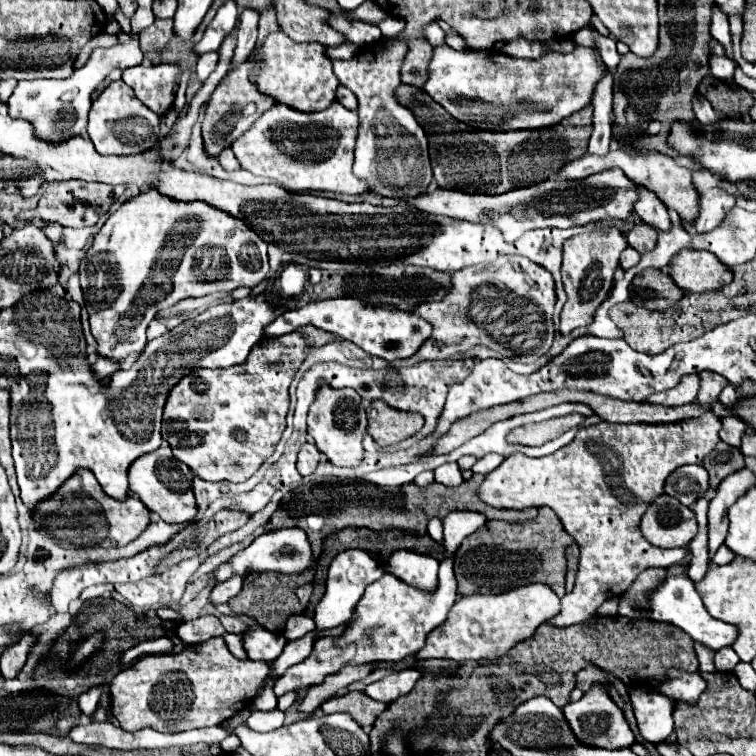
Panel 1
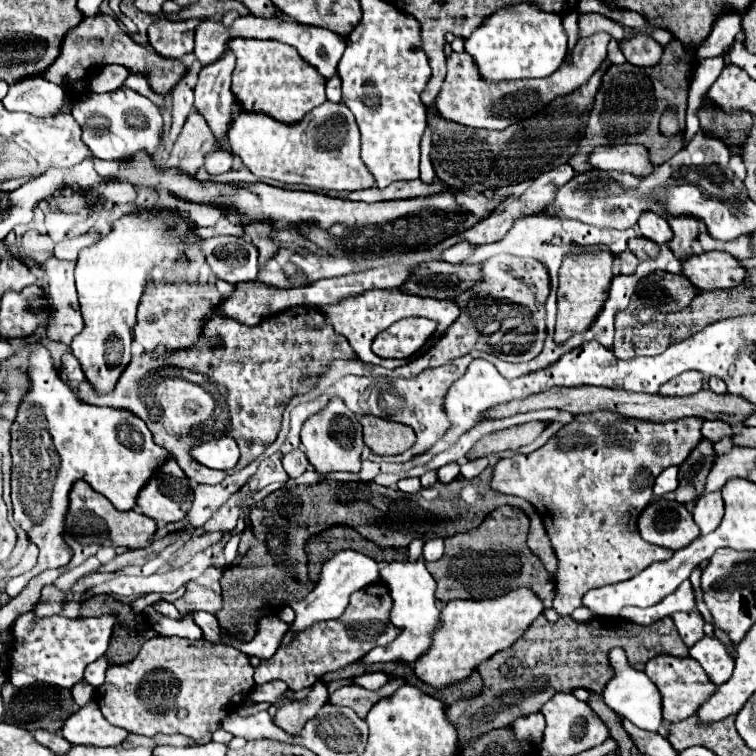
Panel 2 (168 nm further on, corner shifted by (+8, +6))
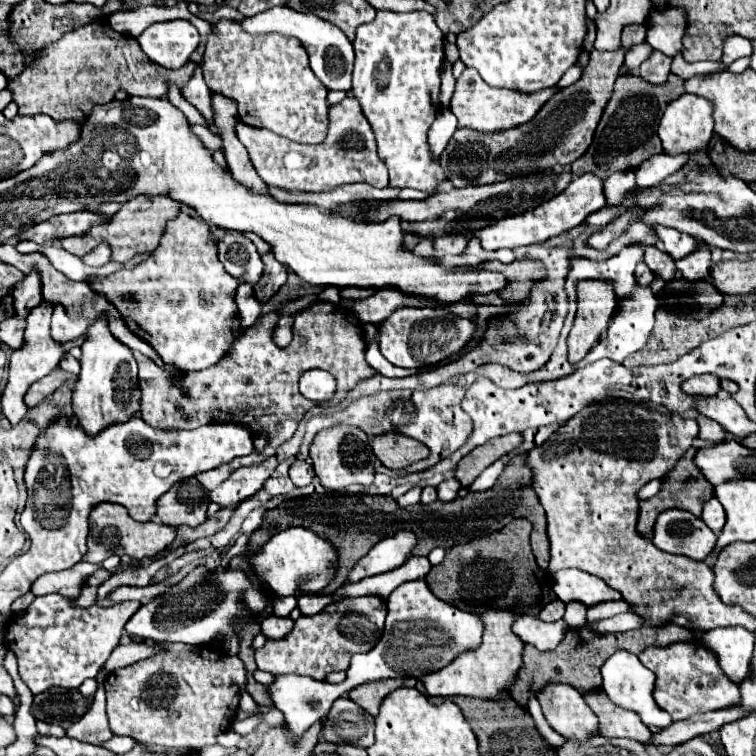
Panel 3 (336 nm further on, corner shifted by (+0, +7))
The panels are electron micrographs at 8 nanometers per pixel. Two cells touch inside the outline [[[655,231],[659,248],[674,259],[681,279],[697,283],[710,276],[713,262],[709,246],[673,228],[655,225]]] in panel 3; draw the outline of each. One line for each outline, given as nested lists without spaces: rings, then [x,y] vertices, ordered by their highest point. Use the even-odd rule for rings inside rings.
[[[655,225],[655,231],[659,238],[659,248],[670,255],[674,262],[685,259],[687,255],[699,250],[699,241],[691,238],[691,235],[662,225]]]
[[[699,242],[698,248],[699,250],[696,250],[694,254],[687,255],[685,259],[675,262],[680,278],[690,281],[690,283],[706,280],[713,267],[709,246]]]

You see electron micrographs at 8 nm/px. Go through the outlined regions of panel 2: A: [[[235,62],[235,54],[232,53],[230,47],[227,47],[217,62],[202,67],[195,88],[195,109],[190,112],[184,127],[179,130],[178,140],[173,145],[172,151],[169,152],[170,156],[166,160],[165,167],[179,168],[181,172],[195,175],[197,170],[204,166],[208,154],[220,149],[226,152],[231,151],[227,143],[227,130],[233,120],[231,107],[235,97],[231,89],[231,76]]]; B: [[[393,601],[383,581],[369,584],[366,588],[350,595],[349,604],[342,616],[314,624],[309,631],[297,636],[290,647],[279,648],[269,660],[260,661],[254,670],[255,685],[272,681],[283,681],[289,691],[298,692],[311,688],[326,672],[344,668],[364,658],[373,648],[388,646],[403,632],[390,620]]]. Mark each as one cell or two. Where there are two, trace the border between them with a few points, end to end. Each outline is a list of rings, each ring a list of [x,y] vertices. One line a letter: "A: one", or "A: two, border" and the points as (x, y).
A: two, border (194, 109), (203, 117), (220, 148)
B: one

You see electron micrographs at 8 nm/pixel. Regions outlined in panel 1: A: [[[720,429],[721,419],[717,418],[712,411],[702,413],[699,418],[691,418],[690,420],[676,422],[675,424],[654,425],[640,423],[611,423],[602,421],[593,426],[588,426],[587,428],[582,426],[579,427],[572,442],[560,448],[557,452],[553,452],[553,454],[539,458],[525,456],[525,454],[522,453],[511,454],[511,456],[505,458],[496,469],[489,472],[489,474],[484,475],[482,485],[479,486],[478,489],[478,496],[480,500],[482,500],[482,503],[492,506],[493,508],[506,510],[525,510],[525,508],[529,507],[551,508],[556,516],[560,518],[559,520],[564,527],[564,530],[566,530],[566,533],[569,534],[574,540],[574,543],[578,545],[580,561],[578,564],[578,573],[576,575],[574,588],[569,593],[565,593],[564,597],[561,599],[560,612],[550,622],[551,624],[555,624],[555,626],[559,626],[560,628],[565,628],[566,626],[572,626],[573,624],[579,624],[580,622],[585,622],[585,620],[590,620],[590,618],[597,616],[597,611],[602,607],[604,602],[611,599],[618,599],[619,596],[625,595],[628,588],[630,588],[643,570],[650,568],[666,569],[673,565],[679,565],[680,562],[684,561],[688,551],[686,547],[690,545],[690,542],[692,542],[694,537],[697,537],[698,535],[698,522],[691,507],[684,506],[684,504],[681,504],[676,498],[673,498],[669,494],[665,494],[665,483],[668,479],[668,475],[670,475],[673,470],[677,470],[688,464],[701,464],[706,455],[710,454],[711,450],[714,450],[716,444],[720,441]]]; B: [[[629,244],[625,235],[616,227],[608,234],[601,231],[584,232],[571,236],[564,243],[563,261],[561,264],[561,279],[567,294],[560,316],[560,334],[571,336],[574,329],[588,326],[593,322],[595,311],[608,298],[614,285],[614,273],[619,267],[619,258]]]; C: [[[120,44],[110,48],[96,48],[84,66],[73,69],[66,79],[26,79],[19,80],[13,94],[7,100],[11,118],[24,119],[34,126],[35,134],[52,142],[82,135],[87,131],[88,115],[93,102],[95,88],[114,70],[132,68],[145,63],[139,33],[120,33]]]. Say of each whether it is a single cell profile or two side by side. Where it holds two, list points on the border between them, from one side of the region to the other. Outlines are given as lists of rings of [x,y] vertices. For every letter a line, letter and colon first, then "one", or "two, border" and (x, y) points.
A: two, border (664, 494), (661, 493), (646, 507), (638, 523), (638, 529), (657, 547), (685, 548)
B: one
C: one

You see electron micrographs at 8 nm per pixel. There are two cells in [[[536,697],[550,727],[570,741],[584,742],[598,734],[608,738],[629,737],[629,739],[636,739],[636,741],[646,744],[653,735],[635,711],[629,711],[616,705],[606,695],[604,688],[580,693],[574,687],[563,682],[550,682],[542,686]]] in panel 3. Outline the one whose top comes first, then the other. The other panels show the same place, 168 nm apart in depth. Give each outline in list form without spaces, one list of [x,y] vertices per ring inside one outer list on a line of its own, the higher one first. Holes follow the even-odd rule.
[[[550,682],[536,697],[550,727],[567,740],[584,742],[596,735],[596,714],[586,706],[583,693],[574,687]]]
[[[604,688],[583,693],[586,706],[596,714],[596,734],[602,737],[636,739],[646,744],[653,735],[635,711],[623,709],[606,695]]]

